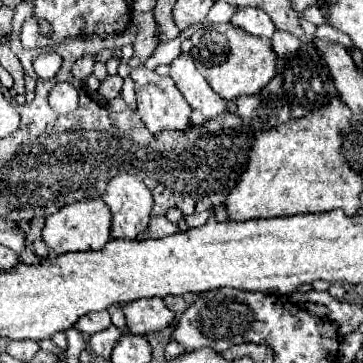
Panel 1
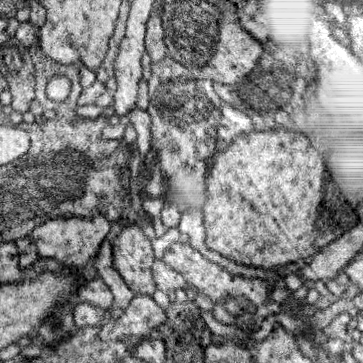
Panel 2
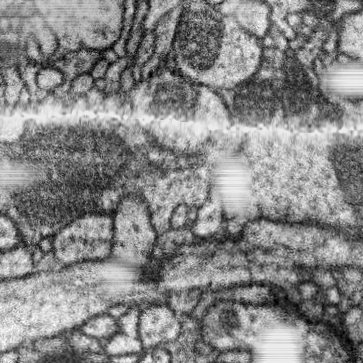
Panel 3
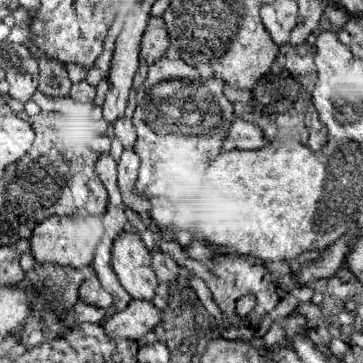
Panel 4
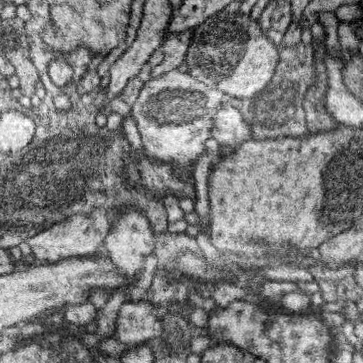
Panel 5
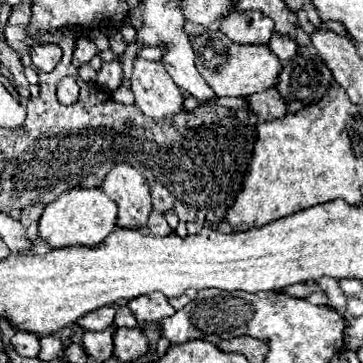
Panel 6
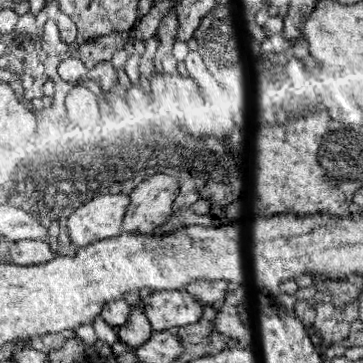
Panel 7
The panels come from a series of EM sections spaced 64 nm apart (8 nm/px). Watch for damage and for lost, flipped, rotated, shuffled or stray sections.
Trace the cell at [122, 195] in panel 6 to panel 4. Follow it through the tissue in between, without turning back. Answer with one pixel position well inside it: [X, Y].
[131, 261]

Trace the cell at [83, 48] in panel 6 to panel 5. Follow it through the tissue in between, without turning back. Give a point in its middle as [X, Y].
[91, 81]

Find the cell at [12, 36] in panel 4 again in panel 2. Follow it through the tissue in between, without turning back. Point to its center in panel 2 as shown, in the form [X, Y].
[26, 34]

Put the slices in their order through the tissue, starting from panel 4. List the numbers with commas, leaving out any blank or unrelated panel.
4, 2, 5, 3, 7, 1, 6

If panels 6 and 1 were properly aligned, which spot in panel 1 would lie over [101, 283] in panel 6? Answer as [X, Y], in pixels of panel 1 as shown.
[100, 288]

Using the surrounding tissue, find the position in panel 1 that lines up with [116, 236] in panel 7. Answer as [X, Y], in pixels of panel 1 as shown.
[99, 249]

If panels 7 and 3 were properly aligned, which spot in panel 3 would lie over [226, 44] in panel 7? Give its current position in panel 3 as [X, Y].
[205, 47]

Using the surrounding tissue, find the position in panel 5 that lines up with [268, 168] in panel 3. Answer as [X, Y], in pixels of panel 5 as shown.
[260, 180]

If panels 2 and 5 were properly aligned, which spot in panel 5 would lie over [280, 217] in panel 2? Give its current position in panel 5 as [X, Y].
[277, 219]

